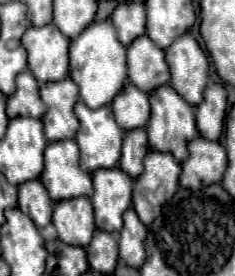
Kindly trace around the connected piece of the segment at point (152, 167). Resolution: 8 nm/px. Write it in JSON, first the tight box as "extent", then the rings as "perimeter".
{"extent":[133,150,181,224],"perimeter":[[[151,150],[145,158],[145,170],[133,186],[133,208],[143,224],[151,224],[165,202],[173,198],[179,186],[181,164],[171,154]]]}

